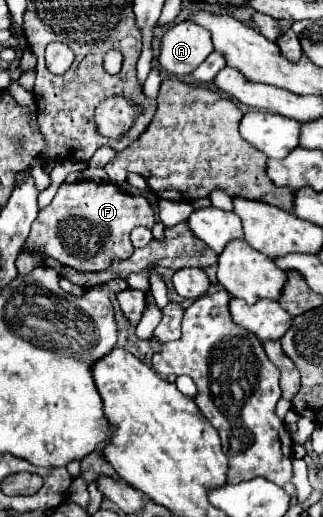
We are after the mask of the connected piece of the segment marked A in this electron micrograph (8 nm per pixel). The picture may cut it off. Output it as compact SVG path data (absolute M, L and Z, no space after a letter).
M179 22L161 40L159 66L173 76L191 74L213 52L211 32L195 22Z

